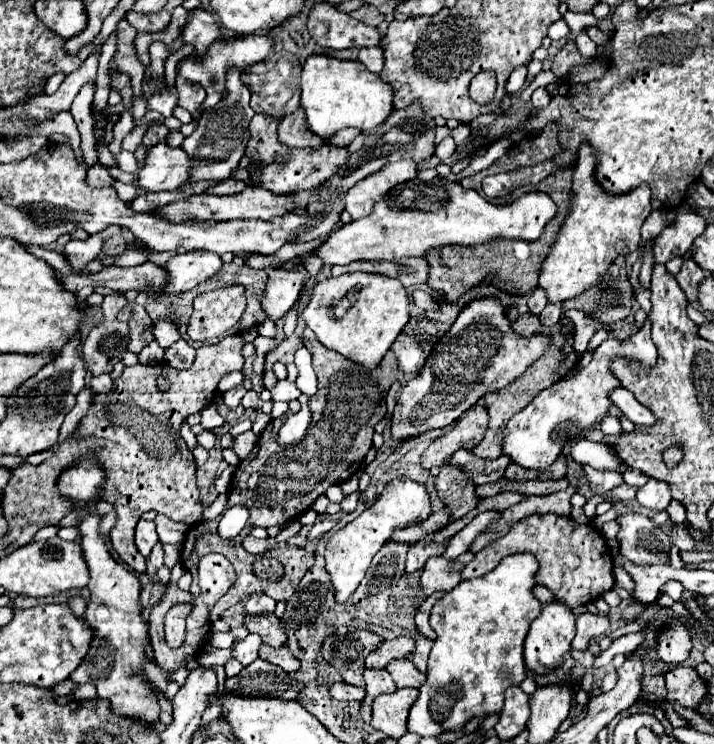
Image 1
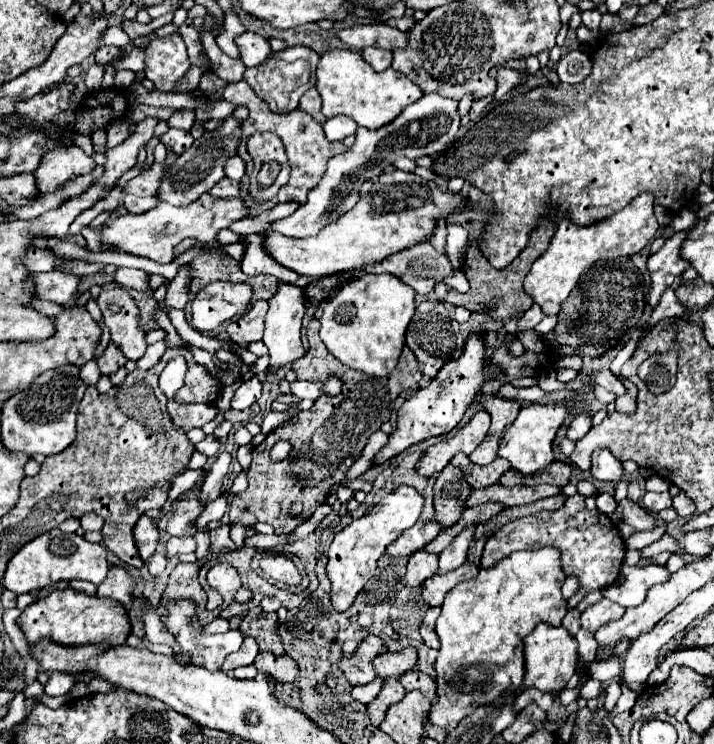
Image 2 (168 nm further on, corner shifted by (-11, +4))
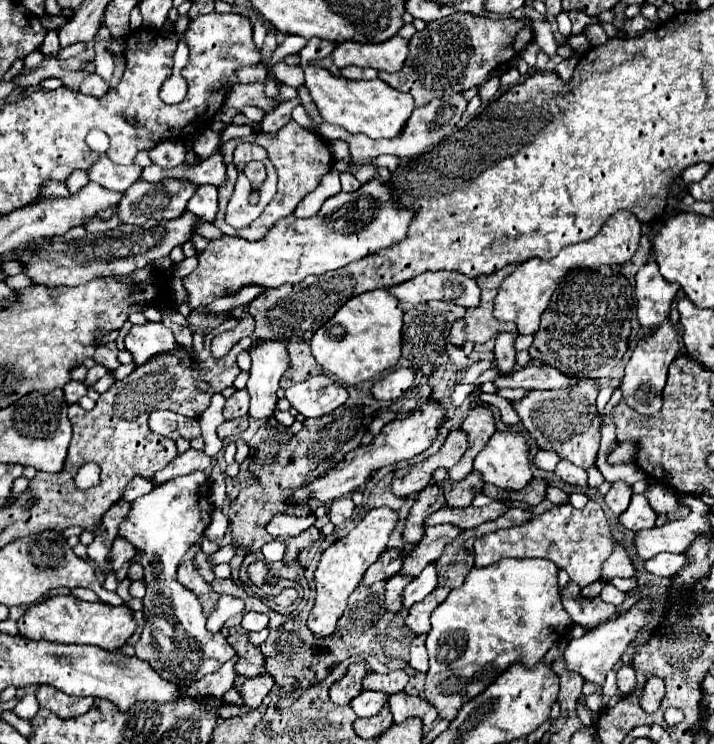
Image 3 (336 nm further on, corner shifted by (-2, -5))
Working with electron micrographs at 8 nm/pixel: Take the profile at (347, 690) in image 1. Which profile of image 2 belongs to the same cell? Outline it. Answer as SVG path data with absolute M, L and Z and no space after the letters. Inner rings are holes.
M376 677L372 683L368 683L368 685L364 685L364 687L354 687L354 689L352 689L352 697L354 697L356 701L368 705L370 701L376 699L376 695L380 693L380 689L382 689L382 681L380 681L380 677Z

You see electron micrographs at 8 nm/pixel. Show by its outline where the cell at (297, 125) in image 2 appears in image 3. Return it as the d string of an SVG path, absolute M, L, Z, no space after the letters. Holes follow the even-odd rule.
M291 120L289 124L285 124L285 126L283 126L279 132L275 132L275 134L251 134L251 138L245 136L245 138L229 140L227 144L223 144L223 156L225 156L225 164L227 164L227 182L219 186L219 210L217 210L217 216L215 216L213 224L215 224L223 234L227 234L227 236L239 236L239 238L245 238L245 240L259 240L259 238L263 238L263 236L267 234L267 230L271 230L271 226L275 226L275 222L279 222L279 218L285 218L285 216L293 214L295 206L297 206L309 192L313 192L313 190L319 186L321 178L333 168L333 156L331 156L331 152L329 152L329 144L327 144L319 134L315 134L315 132L299 126L295 120ZM247 140L249 140L249 142L255 142L255 144L261 144L261 146L267 150L267 154L269 154L269 158L271 158L271 162L273 162L273 166L275 166L275 170L277 170L277 174L279 174L279 190L277 190L275 198L271 200L271 204L263 210L263 214L261 214L251 226L247 226L247 228L243 228L243 230L235 230L235 228L231 228L231 226L225 222L225 206L227 206L229 190L233 190L233 186L235 186L233 150L235 150L237 144L247 142Z

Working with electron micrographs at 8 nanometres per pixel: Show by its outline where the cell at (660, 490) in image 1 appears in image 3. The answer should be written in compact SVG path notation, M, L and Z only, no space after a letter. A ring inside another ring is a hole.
M633 494L629 508L619 516L619 522L633 532L653 528L655 520L657 520L657 514L643 494Z

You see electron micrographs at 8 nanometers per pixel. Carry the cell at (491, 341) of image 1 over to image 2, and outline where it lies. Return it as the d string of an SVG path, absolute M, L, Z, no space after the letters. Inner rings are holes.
M470 335L462 355L458 359L448 361L426 387L422 387L416 395L412 395L398 409L396 431L388 437L388 443L374 455L372 465L382 465L390 457L396 457L410 445L416 445L424 439L450 433L464 417L464 411L468 409L468 405L472 403L476 393L480 391L480 385L488 379L488 367L486 367L484 353L486 353L486 349L484 349L482 335Z

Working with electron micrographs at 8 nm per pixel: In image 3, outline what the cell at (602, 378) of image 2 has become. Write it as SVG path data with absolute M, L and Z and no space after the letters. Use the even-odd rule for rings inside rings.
M527 366L513 370L507 376L495 380L499 388L529 388L529 390L561 390L575 386L575 378L569 378L553 366Z

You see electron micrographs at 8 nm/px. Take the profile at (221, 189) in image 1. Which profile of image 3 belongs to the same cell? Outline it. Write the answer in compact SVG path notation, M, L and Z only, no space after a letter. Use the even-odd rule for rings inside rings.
M211 184L199 186L197 192L191 196L191 200L187 202L187 210L207 222L213 222L217 214L217 186Z

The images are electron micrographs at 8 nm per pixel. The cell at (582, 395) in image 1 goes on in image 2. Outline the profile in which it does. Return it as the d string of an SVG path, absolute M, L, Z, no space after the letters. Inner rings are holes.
M564 403L562 405L526 405L522 407L516 421L506 429L504 437L500 439L498 457L510 461L510 467L522 475L532 475L532 473L538 473L540 469L546 469L554 461L552 441L562 421L566 419L566 415L568 415L568 409Z

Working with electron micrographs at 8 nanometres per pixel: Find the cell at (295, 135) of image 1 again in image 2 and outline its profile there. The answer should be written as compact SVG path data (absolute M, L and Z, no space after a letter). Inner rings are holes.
M310 87L302 97L300 97L300 109L310 113L318 123L324 123L326 117L320 111L322 101L320 101L320 93L316 93L316 87Z

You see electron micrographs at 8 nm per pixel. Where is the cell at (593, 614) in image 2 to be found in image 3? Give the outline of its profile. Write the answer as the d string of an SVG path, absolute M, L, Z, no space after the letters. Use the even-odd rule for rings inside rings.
M573 582L565 588L561 600L571 620L583 628L595 628L597 624L609 620L615 614L613 604L607 604L601 598L583 598Z

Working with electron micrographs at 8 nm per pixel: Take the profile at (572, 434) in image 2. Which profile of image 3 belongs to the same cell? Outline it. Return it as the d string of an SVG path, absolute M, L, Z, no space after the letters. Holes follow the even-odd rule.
M583 378L579 386L573 388L563 388L563 390L535 390L523 400L513 402L513 408L521 416L521 422L529 436L535 438L539 448L549 450L553 448L561 460L571 462L571 448L575 456L575 466L581 466L585 470L593 468L597 462L597 450L599 450L599 426L601 418L595 408L595 398L597 398L597 386L593 380Z

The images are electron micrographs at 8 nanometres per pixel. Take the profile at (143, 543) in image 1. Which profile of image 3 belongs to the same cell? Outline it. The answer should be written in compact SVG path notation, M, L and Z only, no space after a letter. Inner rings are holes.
M117 538L111 548L111 564L115 570L119 570L125 562L129 562L135 556L135 548L131 548L131 542L125 538Z

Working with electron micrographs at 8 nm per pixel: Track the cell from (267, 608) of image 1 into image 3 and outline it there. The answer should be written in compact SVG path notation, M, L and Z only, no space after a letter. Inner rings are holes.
M247 612L243 616L243 622L241 626L247 630L247 632L257 632L257 630L263 630L267 628L269 624L269 618L265 614L259 614L259 612Z

